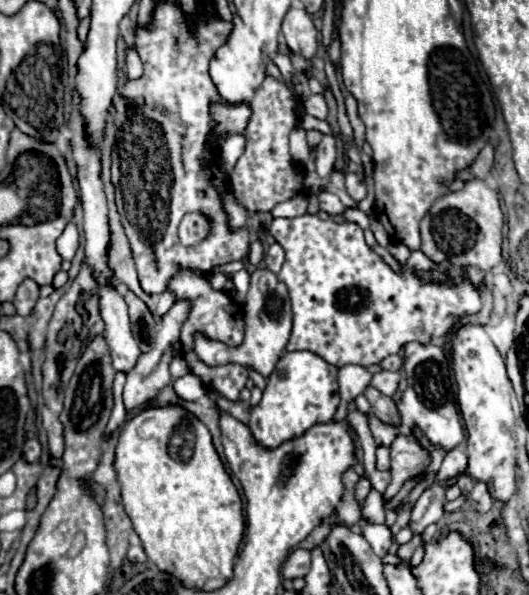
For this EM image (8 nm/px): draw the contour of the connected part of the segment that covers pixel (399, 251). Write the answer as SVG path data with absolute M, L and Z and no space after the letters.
M390 242L390 244L386 246L386 250L388 250L400 264L406 264L406 260L410 258L410 250L408 250L404 244L400 244L400 242Z

